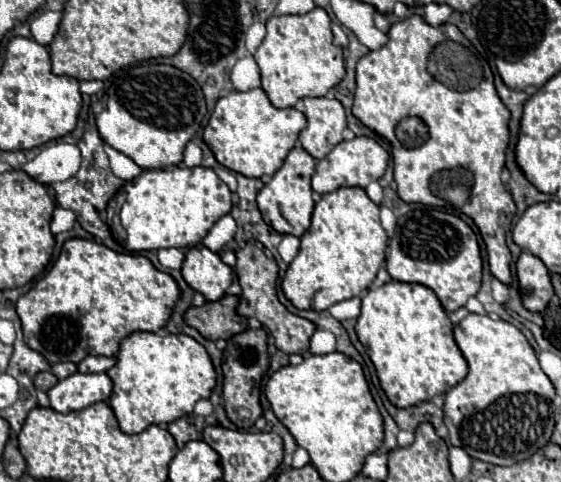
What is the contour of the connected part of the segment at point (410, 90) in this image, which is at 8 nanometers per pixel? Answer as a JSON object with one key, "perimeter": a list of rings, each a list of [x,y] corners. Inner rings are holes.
{"perimeter":[[[409,16],[395,22],[389,30],[389,42],[357,62],[353,114],[367,128],[391,142],[394,179],[401,200],[437,208],[449,204],[471,216],[487,244],[491,274],[503,284],[511,284],[511,252],[505,244],[505,224],[513,220],[517,208],[501,182],[505,150],[511,136],[511,114],[497,96],[493,74],[485,72],[483,78],[475,54],[459,42],[443,40],[445,34],[429,26],[421,16]],[[407,116],[417,116],[429,126],[429,140],[413,150],[403,148],[395,136],[395,126]],[[455,168],[465,172],[447,172]]]}

